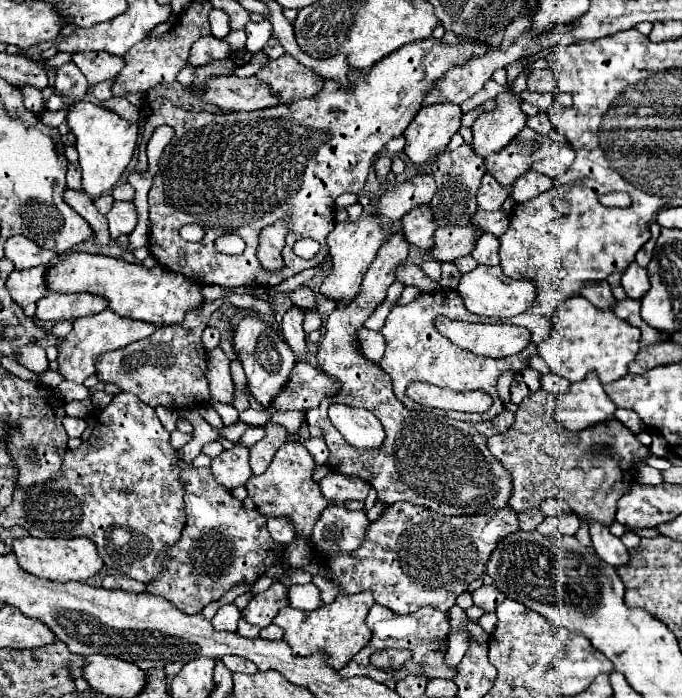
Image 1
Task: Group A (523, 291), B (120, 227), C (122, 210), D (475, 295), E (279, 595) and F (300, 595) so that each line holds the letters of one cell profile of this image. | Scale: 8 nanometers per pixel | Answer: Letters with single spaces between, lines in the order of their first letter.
A D
B C
E
F

